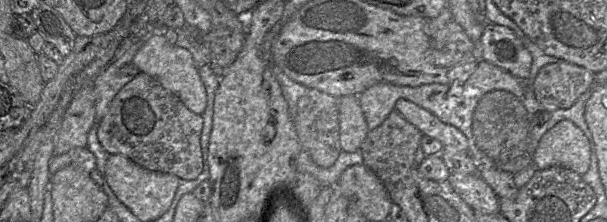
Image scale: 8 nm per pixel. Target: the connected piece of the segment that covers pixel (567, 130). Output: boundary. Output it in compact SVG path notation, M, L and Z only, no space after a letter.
M561 120L541 137L533 164L536 170L560 166L583 175L590 167L591 155L591 140L572 121Z

